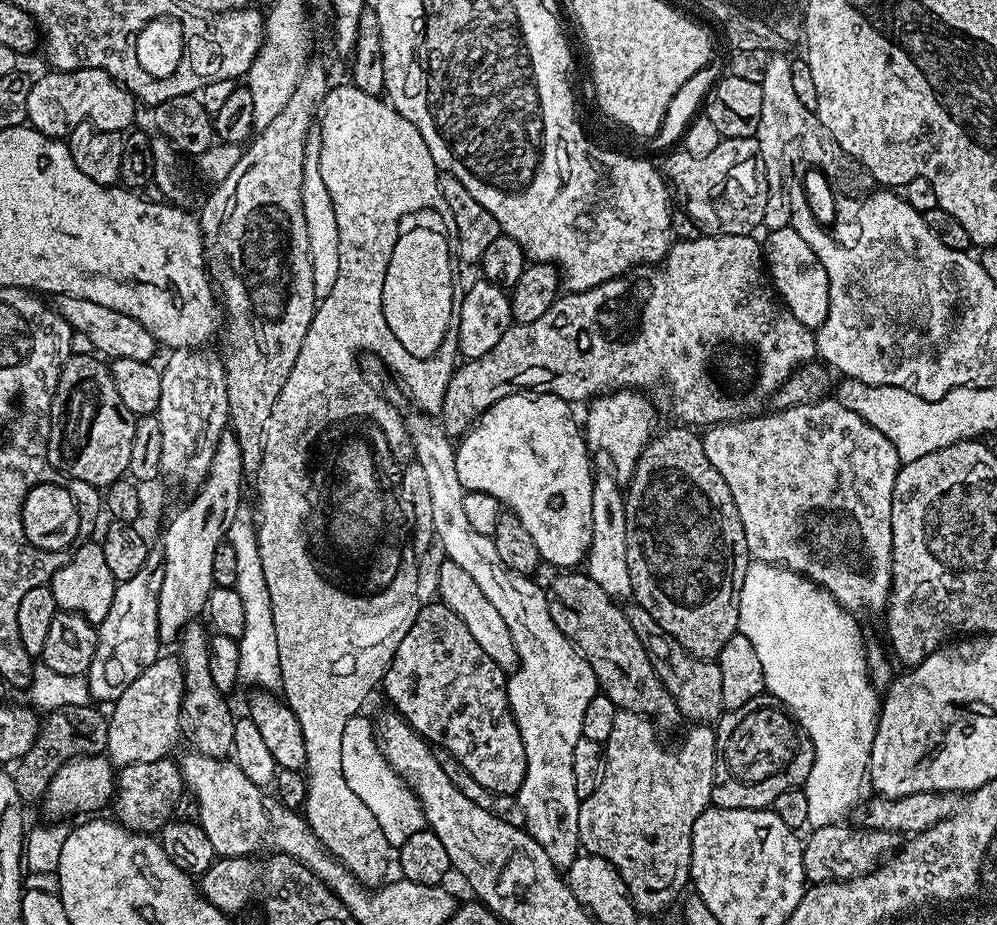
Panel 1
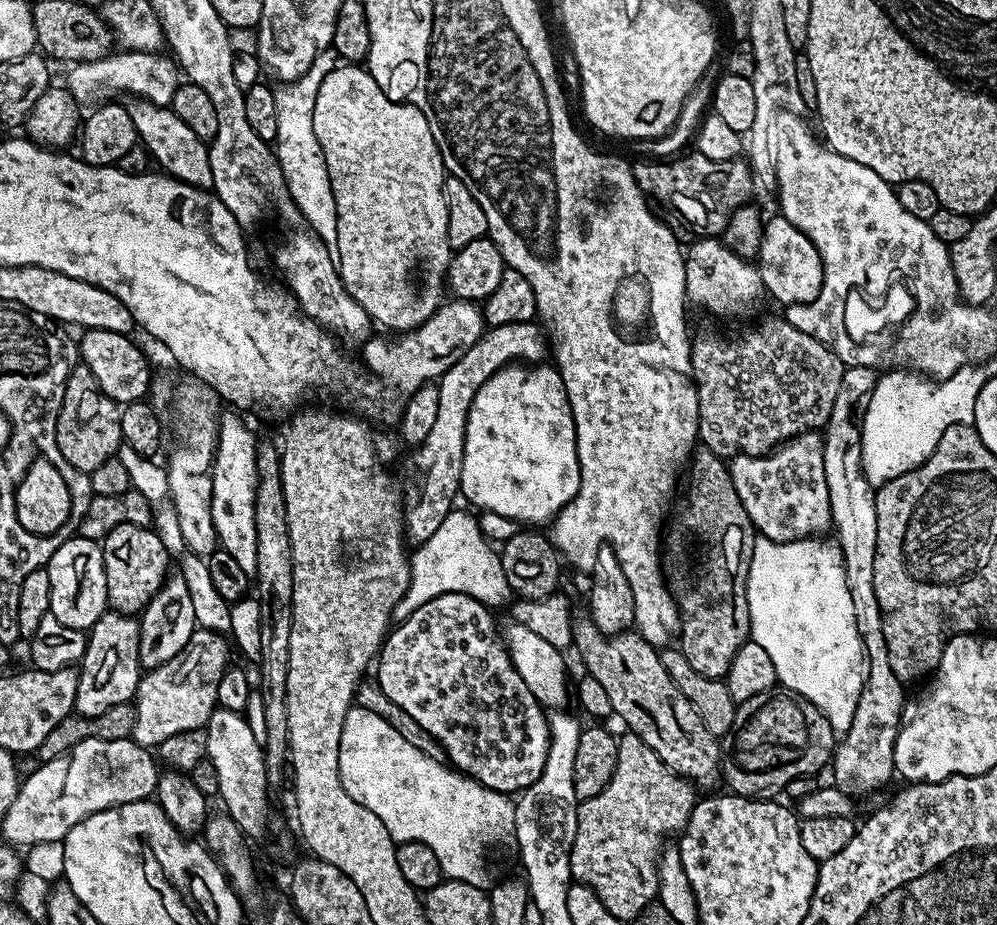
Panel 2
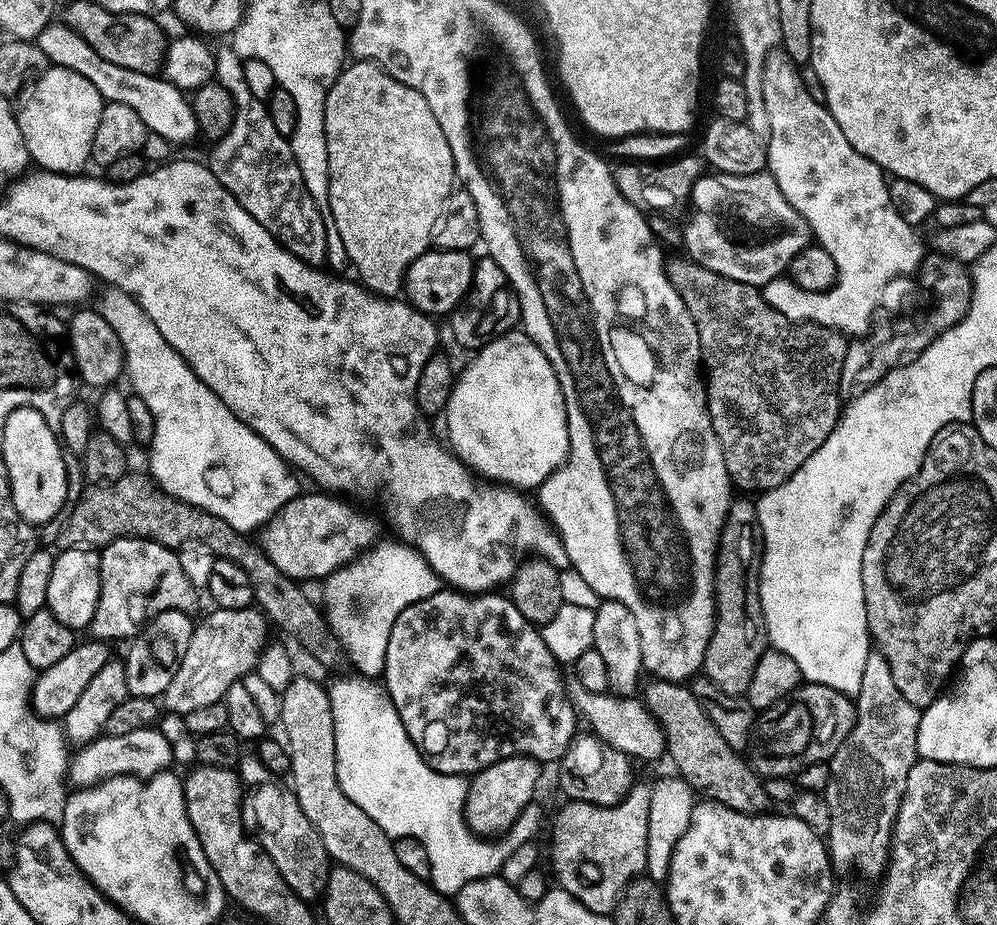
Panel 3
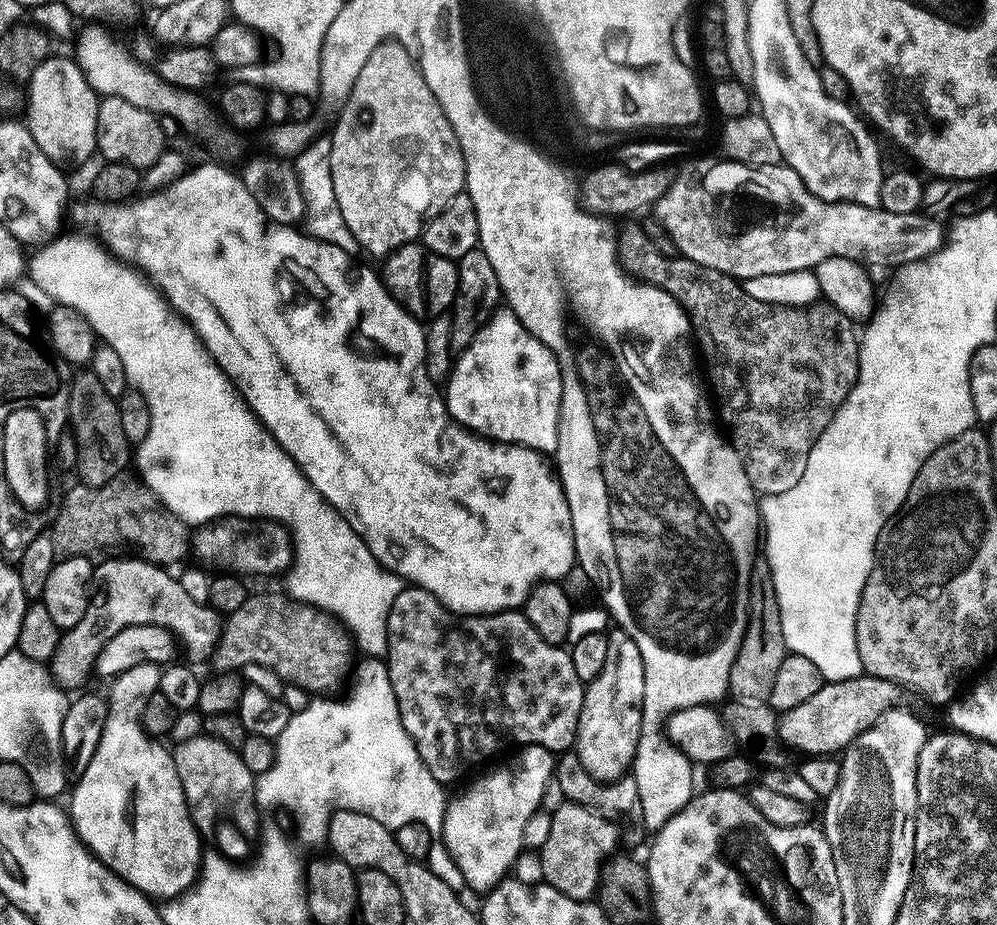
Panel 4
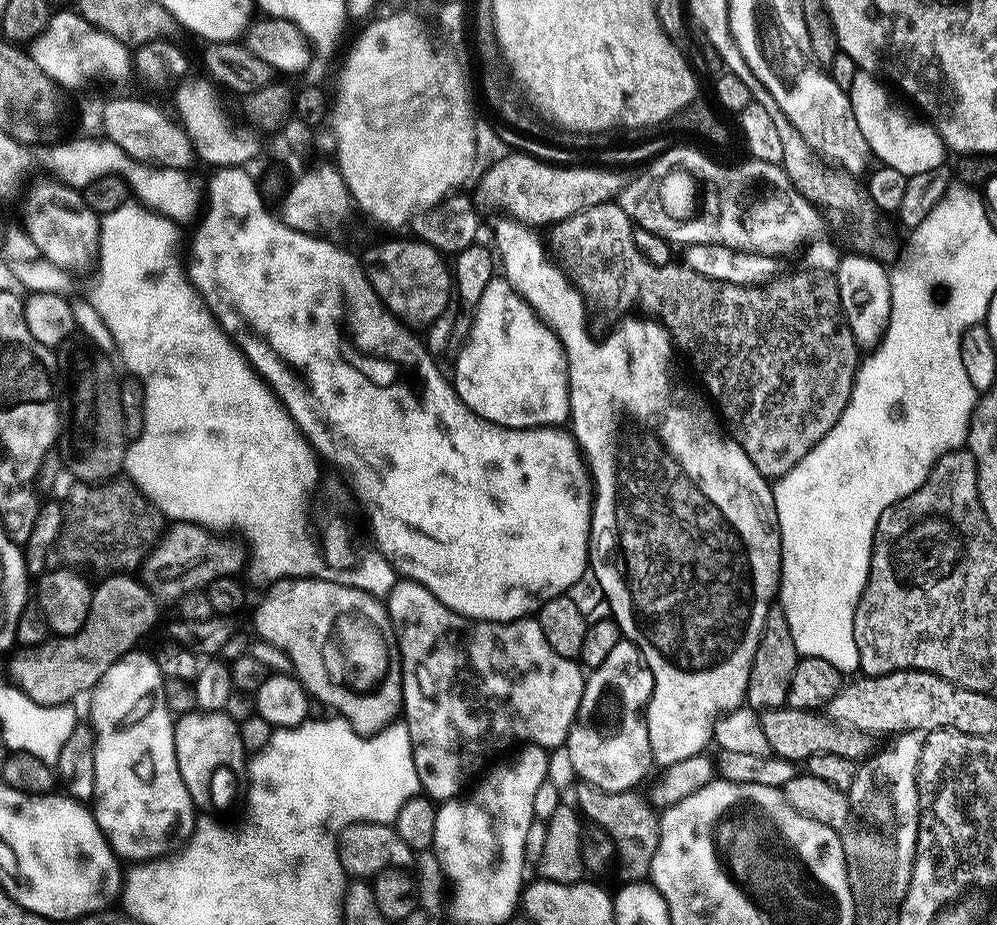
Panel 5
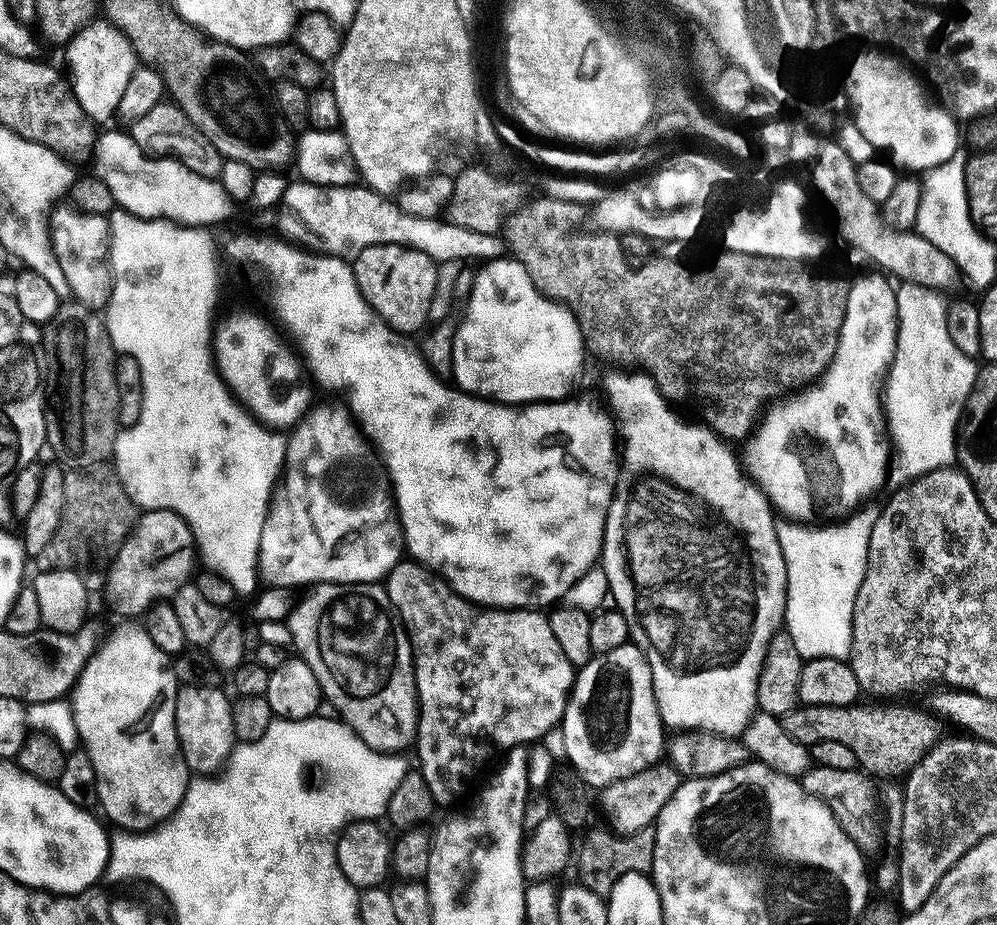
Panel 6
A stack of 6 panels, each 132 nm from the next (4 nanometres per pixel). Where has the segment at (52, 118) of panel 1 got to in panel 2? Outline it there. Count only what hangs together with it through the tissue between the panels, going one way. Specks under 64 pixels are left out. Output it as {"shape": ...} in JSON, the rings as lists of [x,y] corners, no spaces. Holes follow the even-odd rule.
{"shape":[[[118,50],[102,59],[77,61],[69,68],[64,84],[80,104],[110,92],[128,92],[127,95],[169,107],[182,80],[177,61],[162,52]]]}

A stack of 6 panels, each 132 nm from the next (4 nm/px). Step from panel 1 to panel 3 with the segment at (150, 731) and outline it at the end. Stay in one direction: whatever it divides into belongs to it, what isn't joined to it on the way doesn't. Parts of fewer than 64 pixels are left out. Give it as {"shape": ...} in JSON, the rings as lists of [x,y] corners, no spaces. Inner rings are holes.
{"shape":[[[252,606],[238,610],[213,607],[211,611],[201,624],[199,621],[193,627],[186,654],[182,654],[178,670],[166,686],[162,704],[167,711],[185,714],[202,706],[221,703],[226,690],[241,683],[245,674],[257,667],[261,649],[266,644],[263,611]]]}

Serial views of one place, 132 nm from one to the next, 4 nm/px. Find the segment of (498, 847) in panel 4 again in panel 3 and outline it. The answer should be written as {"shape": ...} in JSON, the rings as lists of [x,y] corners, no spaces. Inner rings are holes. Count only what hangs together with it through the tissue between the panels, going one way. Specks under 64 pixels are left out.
{"shape":[[[507,756],[471,777],[468,797],[464,803],[464,820],[468,829],[481,838],[496,838],[507,832],[512,823],[534,800],[540,784],[541,765],[529,756]]]}

